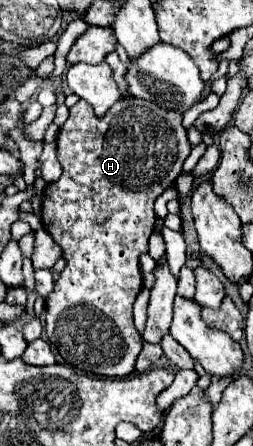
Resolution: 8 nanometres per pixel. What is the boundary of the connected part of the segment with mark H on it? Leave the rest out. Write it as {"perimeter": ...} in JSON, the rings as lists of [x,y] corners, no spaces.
{"perimeter":[[[129,97],[129,99],[121,99],[117,101],[105,117],[95,117],[91,105],[87,105],[83,99],[79,99],[71,109],[69,109],[69,119],[65,121],[65,125],[59,131],[59,139],[57,139],[57,157],[59,163],[63,167],[63,175],[55,181],[49,183],[43,191],[43,205],[41,205],[41,221],[43,227],[51,233],[51,237],[55,239],[55,243],[61,245],[63,249],[63,257],[67,259],[65,269],[61,271],[59,279],[55,281],[55,289],[53,293],[45,299],[45,311],[47,311],[47,319],[45,319],[45,331],[49,341],[57,347],[57,351],[61,353],[61,357],[71,365],[81,369],[87,375],[99,375],[99,377],[127,377],[135,371],[135,361],[143,349],[143,341],[139,331],[133,325],[133,303],[143,287],[143,275],[139,269],[139,255],[147,251],[147,241],[149,235],[153,233],[153,221],[155,221],[155,211],[153,211],[153,203],[155,199],[169,187],[175,183],[175,179],[181,173],[183,161],[187,159],[187,155],[191,153],[189,141],[187,141],[187,131],[181,125],[181,113],[175,111],[165,111],[159,105],[151,103],[151,101],[143,101],[137,97]]]}

